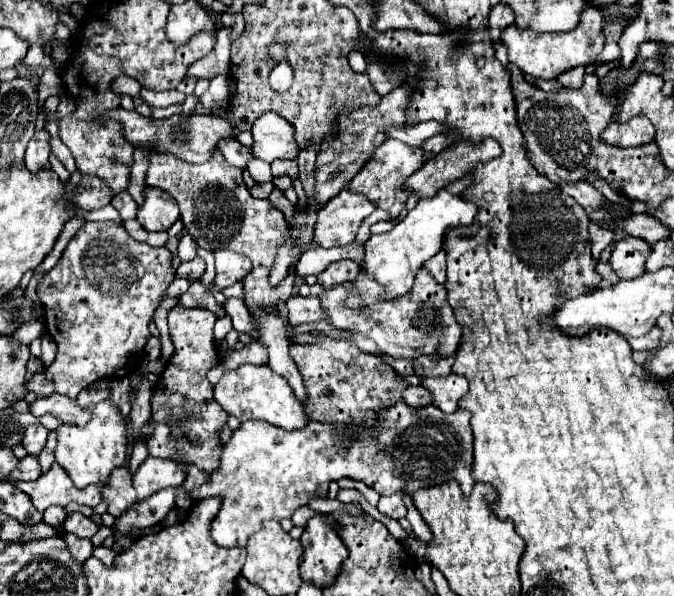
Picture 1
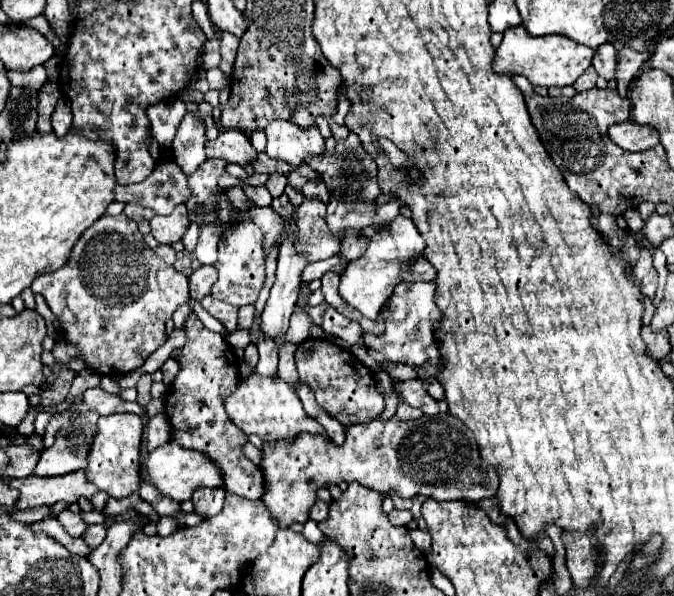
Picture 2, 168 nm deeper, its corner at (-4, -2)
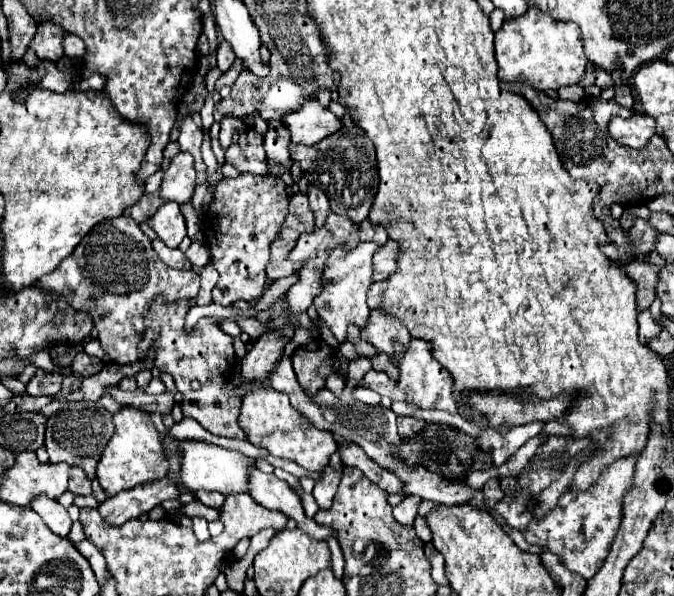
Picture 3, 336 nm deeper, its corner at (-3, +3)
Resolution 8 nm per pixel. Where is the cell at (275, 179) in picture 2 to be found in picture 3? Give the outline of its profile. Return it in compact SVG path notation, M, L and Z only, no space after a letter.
M281 120L269 122L269 130L265 134L265 152L267 152L267 162L271 168L275 166L289 166L291 156L289 156L289 132L283 130Z

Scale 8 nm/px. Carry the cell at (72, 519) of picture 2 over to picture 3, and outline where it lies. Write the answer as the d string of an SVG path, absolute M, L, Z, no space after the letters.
M39 496L31 502L31 508L37 510L37 514L43 518L43 522L49 526L51 532L55 532L57 536L63 536L63 538L69 536L71 518L69 518L67 510L57 500L51 500L47 496Z

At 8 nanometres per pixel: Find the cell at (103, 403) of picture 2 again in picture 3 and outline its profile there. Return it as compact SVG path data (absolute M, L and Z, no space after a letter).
M107 386L105 392L119 404L125 404L125 406L131 406L131 408L139 408L147 414L153 414L153 408L155 408L155 402L151 402L149 406L149 396L143 392L143 390L135 390L135 392L123 392L119 390L117 386Z

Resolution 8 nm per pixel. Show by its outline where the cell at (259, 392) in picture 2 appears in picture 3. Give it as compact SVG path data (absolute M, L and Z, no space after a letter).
M257 384L257 388L243 396L239 426L249 436L249 442L261 448L267 448L269 454L277 458L287 458L307 468L309 472L321 472L333 452L337 452L337 442L331 438L327 430L315 428L299 410L289 404L289 398L265 384Z

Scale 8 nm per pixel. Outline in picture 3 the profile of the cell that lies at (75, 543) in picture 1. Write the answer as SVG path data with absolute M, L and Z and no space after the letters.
M163 478L149 484L139 484L133 490L119 492L113 498L107 498L103 504L99 504L99 514L107 524L121 526L131 518L139 518L141 514L149 512L151 508L159 506L163 500L179 498L179 488L175 482Z

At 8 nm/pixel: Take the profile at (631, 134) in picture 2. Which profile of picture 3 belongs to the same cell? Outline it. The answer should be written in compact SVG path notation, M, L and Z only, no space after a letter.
M637 112L629 118L615 116L609 122L609 134L617 144L639 150L655 134L655 120L647 114L637 114Z

